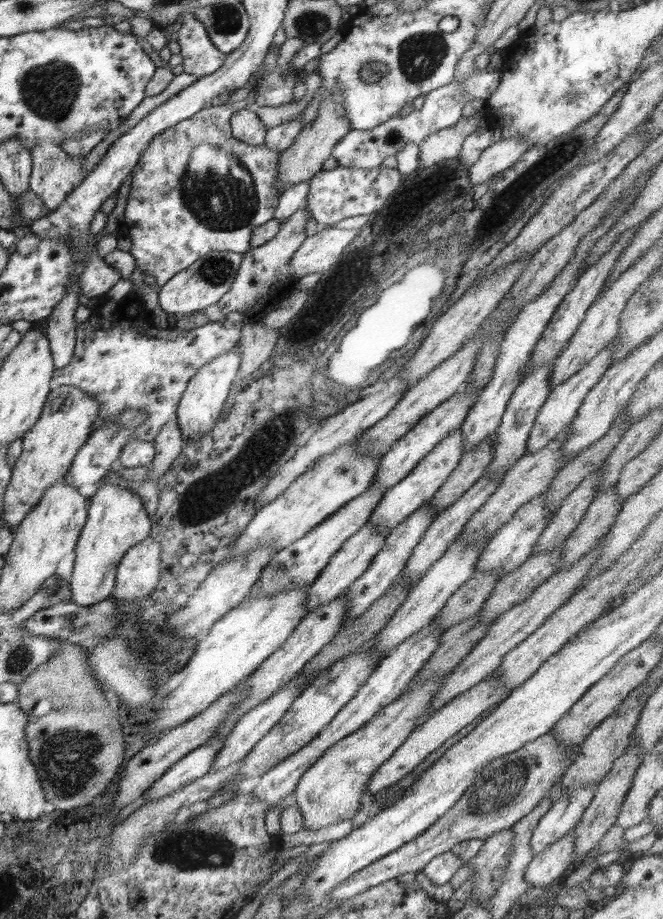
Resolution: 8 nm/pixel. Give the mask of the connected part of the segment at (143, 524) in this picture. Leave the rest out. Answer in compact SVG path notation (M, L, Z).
M97 484L98 490L90 497L88 516L75 546L76 559L70 582L71 600L87 607L110 599L117 566L122 557L151 533L151 520L140 497L118 484Z

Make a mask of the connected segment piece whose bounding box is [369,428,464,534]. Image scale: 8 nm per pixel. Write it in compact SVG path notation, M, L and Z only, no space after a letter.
M458 428L444 437L417 465L416 468L409 472L398 484L384 493L380 503L370 515L369 522L378 528L379 532L391 532L405 518L414 514L418 508L424 506L436 495L440 490L440 486L450 476L450 473L458 466L460 457L463 452L463 434Z

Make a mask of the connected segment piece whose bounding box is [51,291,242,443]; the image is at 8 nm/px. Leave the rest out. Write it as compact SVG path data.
M131 291L120 301L103 300L99 307L93 309L90 319L78 323L74 356L66 366L53 372L51 388L74 386L95 398L101 406L99 417L103 425L115 422L129 408L141 408L145 412L145 419L131 434L131 438L153 443L161 428L177 416L179 400L190 379L205 364L236 347L241 338L241 326L242 323L235 324L225 319L224 322L210 322L192 330L176 330L173 326L160 329L152 324L140 293Z

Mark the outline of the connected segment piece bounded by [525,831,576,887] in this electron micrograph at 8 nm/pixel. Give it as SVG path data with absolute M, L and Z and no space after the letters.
M574 831L533 856L525 870L525 881L532 887L548 887L560 878L572 862Z

